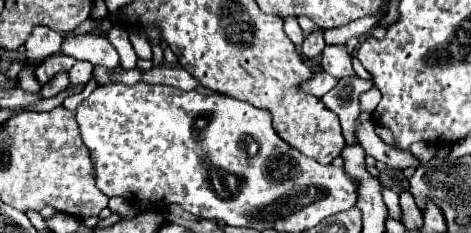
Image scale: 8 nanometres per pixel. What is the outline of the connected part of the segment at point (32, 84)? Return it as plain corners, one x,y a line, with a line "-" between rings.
24,66
22,70
20,70
20,74
18,74
18,82
20,82
20,88
22,90
28,90
28,92
40,92
40,82
36,80
36,76
34,76
34,68
32,66

